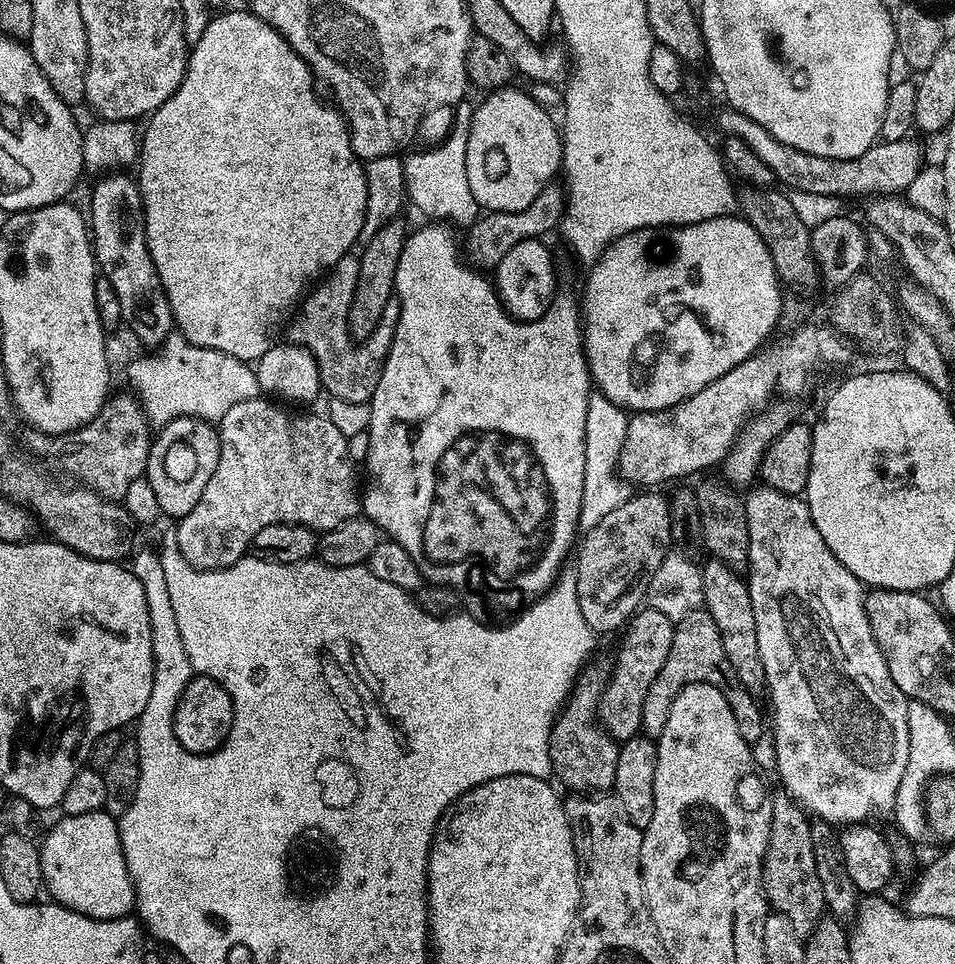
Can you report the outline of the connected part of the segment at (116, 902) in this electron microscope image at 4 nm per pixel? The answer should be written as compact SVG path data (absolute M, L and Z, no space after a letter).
M103 810L90 814L61 815L60 821L39 841L42 858L44 888L51 899L63 908L74 910L95 920L113 920L129 915L136 906L136 887L132 884L130 870L120 841L120 826L117 817Z

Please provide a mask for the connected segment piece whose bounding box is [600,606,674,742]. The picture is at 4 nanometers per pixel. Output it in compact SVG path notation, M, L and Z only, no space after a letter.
M644 606L623 629L624 637L620 640L616 660L611 661L612 673L600 699L600 722L617 742L641 735L642 702L646 702L646 690L650 690L650 682L658 678L658 670L666 663L666 654L670 654L673 627L674 621L666 618L666 614Z

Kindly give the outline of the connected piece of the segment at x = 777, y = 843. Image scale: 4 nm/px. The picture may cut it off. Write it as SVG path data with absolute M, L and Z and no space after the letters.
M787 794L773 795L770 838L764 855L764 892L768 895L771 911L786 914L801 938L811 935L826 912L815 869L810 828L809 817L799 804L795 804Z

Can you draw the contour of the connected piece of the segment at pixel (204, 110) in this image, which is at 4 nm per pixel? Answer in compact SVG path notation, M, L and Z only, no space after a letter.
M244 10L244 12L224 12L221 16L213 15L209 19L206 30L202 30L202 38L198 38L198 42L191 45L188 53L188 67L184 70L184 81L178 86L178 90L170 98L166 98L166 102L162 102L162 106L158 106L158 110L147 117L145 128L142 128L142 139L138 144L138 169L140 168L140 176L138 175L138 183L140 186L140 197L144 203L144 233L146 234L146 242L150 250L150 258L154 262L154 270L158 270L158 278L164 287L166 298L170 302L170 310L172 311L172 319L175 327L185 338L194 346L202 346L210 350L218 350L222 354L230 354L234 358L245 362L255 362L262 358L262 354L266 354L266 350L270 350L272 345L277 343L278 333L284 326L284 323L293 319L294 313L298 308L298 296L296 300L296 292L304 294L313 287L314 282L319 281L321 277L327 273L328 269L337 264L343 256L349 255L353 251L352 242L356 242L360 237L362 230L362 222L364 221L364 211L366 210L366 174L364 173L364 164L360 157L356 156L352 151L352 136L348 133L348 123L344 121L344 117L340 115L335 107L329 106L324 108L324 104L320 100L312 100L316 96L316 92L312 89L314 85L314 77L311 68L290 46L290 42L286 42L286 38L282 38L282 34L272 31L272 27L262 18L255 16L252 11Z

